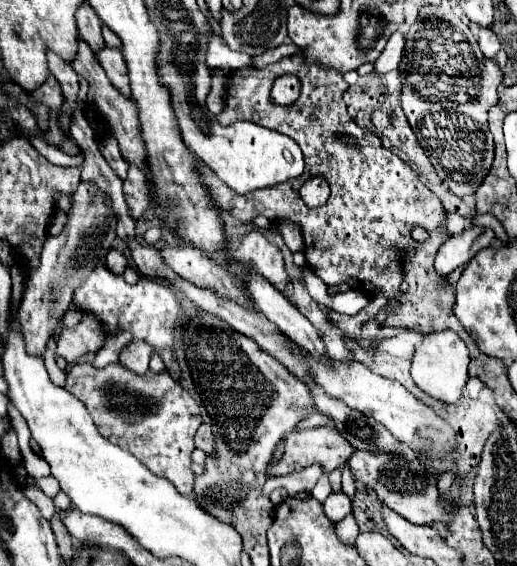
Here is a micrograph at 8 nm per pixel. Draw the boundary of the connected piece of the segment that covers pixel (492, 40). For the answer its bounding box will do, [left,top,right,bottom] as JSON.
[479,27,501,57]

